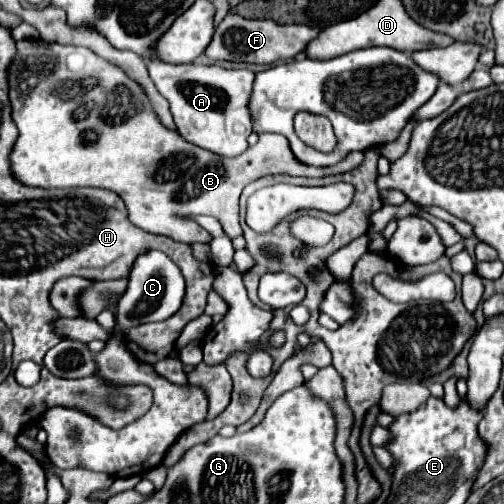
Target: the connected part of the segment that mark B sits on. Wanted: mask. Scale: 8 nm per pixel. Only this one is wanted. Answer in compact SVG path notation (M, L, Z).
M43 40L17 42L17 56L9 68L9 100L13 106L13 120L21 130L11 152L13 174L19 182L39 188L97 186L113 190L125 200L133 224L151 234L169 236L175 242L209 244L209 232L205 232L195 220L199 214L217 216L223 232L231 240L237 238L241 232L239 194L253 180L269 174L321 178L349 172L363 162L363 152L351 152L345 160L329 168L307 166L293 156L289 142L281 134L261 134L255 146L235 158L217 156L205 148L197 148L195 144L185 142L177 130L169 130L157 120L151 100L147 100L145 90L131 76L125 76L121 68L101 60L95 52L83 46L49 44Z

